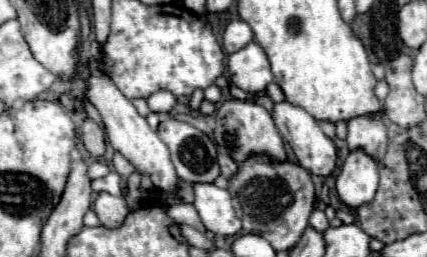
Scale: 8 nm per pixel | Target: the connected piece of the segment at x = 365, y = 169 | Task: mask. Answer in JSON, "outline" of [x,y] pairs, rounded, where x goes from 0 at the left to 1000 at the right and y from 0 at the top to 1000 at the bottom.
{"outline":[[[831,580],[808,619],[799,673],[789,681],[789,751],[817,805],[864,790],[888,728],[888,626],[859,603],[850,580]]]}

